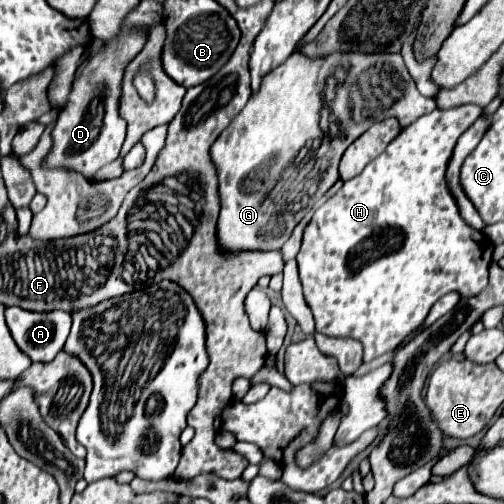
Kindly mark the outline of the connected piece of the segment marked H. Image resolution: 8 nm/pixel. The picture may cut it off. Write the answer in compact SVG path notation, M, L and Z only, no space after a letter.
M464 104L452 110L436 108L428 116L420 116L420 120L404 128L362 174L344 182L340 192L314 212L304 230L296 260L304 298L316 320L316 332L360 340L363 362L396 348L408 334L420 328L434 302L444 294L458 292L460 298L468 298L482 292L488 284L492 244L482 232L476 232L462 220L458 204L446 184L446 168L456 140L480 116L482 108L476 104Z

